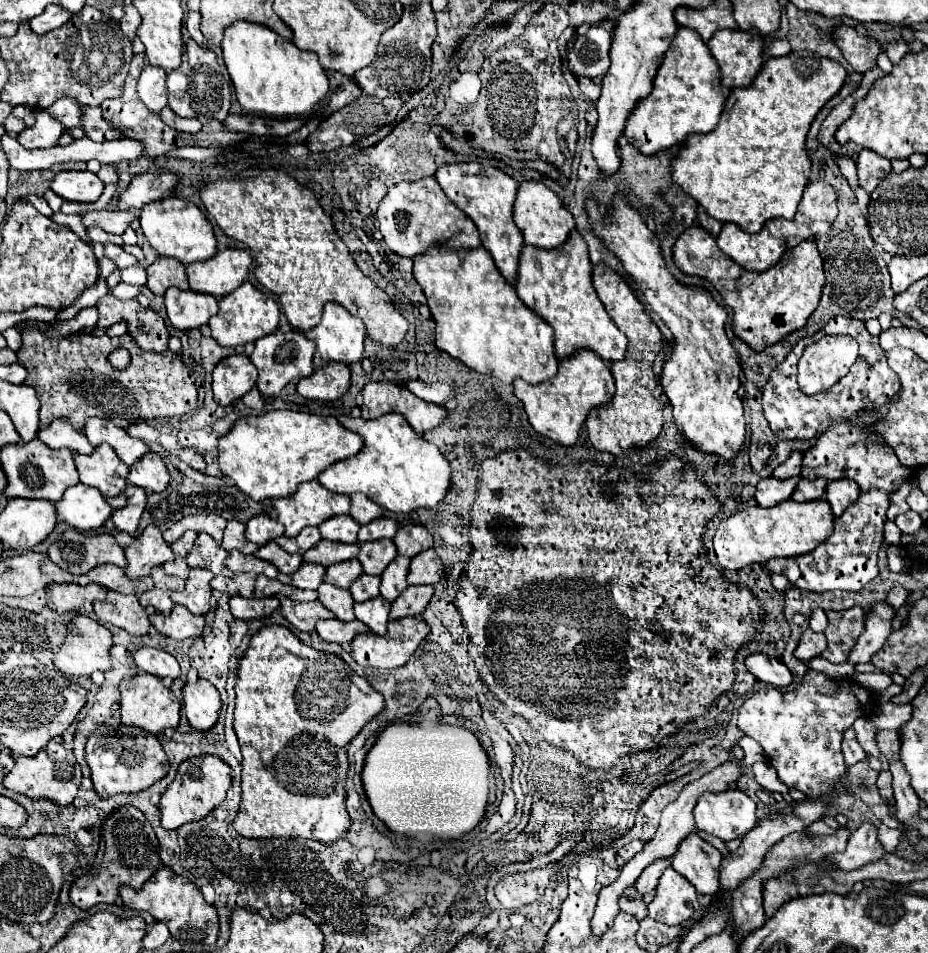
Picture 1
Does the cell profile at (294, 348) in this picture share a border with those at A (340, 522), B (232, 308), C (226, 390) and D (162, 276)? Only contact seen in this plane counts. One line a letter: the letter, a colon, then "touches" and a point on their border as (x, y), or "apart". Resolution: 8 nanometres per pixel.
A: apart
B: touches (263, 336)
C: touches (256, 368)
D: apart

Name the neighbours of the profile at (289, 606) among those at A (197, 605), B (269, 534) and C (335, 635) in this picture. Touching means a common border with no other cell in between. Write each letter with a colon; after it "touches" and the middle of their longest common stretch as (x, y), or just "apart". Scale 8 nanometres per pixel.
A: apart
B: apart
C: touches (322, 619)

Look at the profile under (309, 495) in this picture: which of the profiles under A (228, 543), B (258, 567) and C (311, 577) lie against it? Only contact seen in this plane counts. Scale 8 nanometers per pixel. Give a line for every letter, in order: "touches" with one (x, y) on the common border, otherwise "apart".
A: apart
B: apart
C: apart

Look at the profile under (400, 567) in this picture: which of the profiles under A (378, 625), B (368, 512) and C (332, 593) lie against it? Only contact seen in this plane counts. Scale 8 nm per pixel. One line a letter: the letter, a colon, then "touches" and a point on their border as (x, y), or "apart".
A: touches (385, 598)
B: apart
C: apart

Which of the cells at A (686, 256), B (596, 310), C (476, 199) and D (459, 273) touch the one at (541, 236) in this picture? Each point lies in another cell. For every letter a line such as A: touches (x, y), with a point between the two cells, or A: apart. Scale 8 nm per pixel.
A: apart
B: touches (550, 249)
C: touches (513, 218)
D: apart

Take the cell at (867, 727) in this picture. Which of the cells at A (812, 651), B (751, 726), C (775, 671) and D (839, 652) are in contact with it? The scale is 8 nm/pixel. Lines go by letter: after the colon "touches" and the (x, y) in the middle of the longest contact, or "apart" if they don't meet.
A: apart
B: touches (859, 717)
C: apart
D: apart

